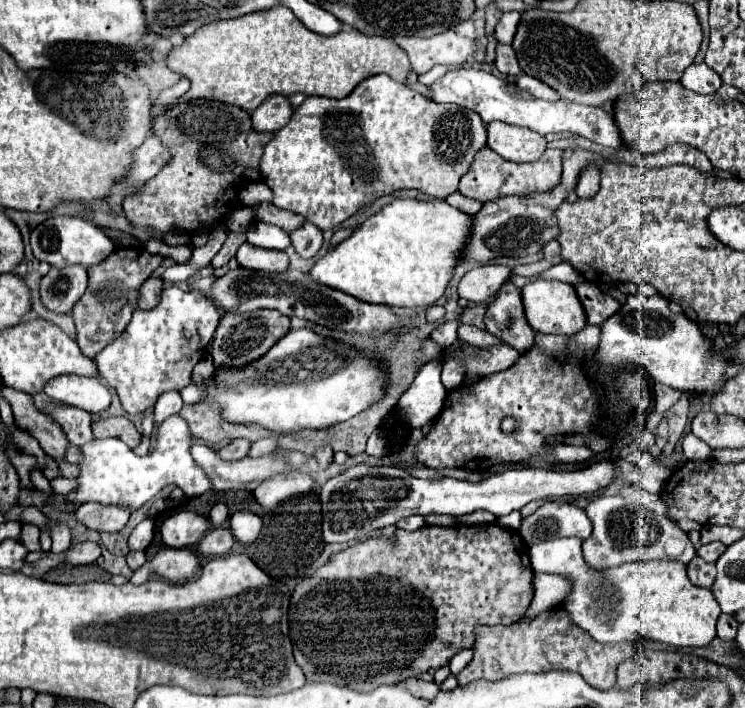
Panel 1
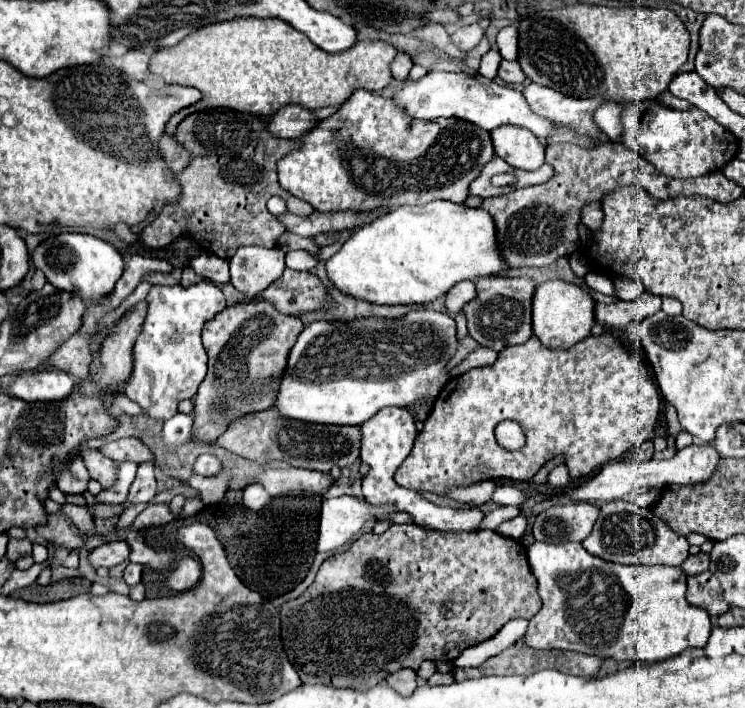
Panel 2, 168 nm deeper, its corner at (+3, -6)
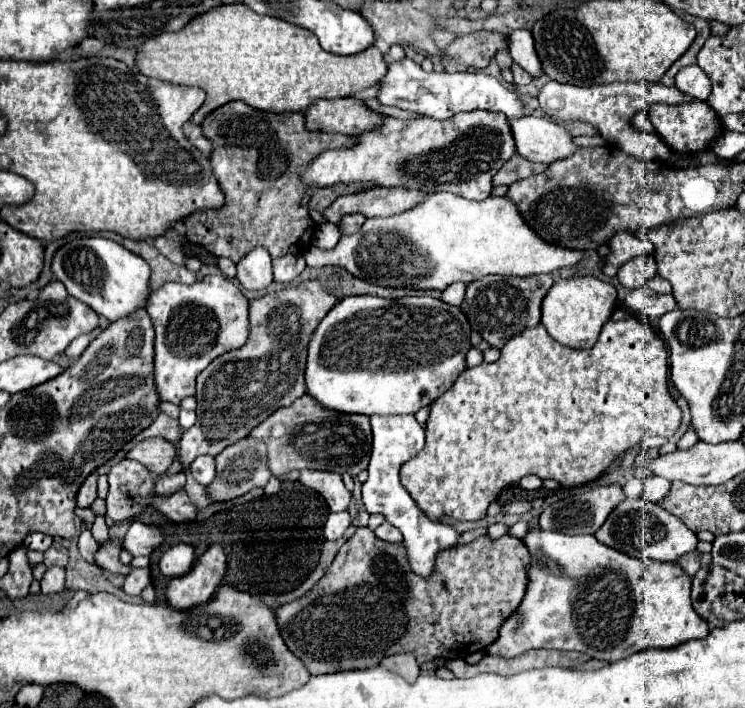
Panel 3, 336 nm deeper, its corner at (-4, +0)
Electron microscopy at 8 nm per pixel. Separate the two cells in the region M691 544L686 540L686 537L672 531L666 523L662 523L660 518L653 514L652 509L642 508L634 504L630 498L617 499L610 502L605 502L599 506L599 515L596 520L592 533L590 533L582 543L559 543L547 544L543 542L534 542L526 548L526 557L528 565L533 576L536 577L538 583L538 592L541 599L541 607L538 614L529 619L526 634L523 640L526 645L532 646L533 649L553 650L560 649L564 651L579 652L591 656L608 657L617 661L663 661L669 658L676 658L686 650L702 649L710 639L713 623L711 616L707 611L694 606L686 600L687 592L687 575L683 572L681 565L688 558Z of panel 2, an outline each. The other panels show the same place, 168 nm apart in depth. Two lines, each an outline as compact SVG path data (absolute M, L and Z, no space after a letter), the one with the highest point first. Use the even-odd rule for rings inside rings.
M630 498L600 504L592 533L581 544L589 554L615 564L674 567L681 567L689 556L688 549L691 546L686 537L662 523L652 509L638 506Z
M534 542L526 548L526 557L528 558L528 565L532 571L533 576L536 577L538 583L538 592L541 599L541 607L538 614L529 619L528 628L526 634L523 636L523 640L526 645L532 646L533 649L541 650L553 650L560 649L564 651L579 652L582 654L588 654L591 656L608 657L616 659L617 661L650 661L656 663L656 661L663 661L669 658L676 658L686 650L702 649L710 639L710 633L712 631L713 623L711 623L711 616L707 611L694 606L686 600L687 592L687 575L683 572L681 567L667 566L667 565L623 565L615 564L593 554L589 554L588 551L582 546L581 543L559 543L559 544L547 544L543 542Z

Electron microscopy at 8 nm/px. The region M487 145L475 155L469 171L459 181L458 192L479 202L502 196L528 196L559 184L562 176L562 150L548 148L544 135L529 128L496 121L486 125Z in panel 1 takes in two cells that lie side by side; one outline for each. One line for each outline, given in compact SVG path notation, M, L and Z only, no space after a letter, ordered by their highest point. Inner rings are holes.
M496 121L486 129L487 147L510 162L536 162L548 145L544 135L514 124Z
M485 145L475 155L469 171L459 181L458 192L479 202L490 202L502 196L528 196L535 191L547 191L559 184L562 176L562 150L546 147L536 162L517 163L505 160Z

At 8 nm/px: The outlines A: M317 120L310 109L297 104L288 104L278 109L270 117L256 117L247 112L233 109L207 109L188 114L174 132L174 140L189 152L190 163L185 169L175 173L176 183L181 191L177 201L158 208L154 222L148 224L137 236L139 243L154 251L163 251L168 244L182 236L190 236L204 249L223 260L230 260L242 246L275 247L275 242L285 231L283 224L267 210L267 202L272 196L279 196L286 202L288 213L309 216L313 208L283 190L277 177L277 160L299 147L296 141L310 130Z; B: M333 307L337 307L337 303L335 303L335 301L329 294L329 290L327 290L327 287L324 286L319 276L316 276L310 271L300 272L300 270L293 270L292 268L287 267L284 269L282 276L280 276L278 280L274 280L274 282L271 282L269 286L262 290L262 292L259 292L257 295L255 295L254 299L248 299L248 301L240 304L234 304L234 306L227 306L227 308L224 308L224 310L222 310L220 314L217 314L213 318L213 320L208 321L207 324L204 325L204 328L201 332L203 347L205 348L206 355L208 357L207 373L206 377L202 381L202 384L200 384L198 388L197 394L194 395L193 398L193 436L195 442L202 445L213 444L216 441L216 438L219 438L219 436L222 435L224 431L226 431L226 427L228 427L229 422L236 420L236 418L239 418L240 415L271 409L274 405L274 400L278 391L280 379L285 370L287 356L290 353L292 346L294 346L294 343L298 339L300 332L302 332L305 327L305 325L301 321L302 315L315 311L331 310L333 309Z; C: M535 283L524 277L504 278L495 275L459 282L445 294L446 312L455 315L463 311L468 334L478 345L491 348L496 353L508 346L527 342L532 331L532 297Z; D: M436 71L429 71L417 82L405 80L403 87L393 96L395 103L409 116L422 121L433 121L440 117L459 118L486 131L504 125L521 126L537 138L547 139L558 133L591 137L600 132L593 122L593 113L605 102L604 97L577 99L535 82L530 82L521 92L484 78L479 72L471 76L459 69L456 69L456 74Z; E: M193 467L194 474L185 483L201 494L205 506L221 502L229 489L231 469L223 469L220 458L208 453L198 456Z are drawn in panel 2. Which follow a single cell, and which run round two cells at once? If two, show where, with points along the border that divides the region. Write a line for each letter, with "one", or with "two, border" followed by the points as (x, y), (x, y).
A: two, border (268, 118), (266, 126), (275, 136), (293, 138), (295, 140)
B: two, border (252, 299), (265, 300), (282, 313), (300, 317)
C: two, border (475, 281), (477, 293), (462, 308), (463, 310)
D: two, border (522, 92), (527, 105), (534, 112), (550, 120), (570, 125), (578, 133)
E: two, border (224, 469), (213, 475), (204, 476), (200, 473), (194, 473)

